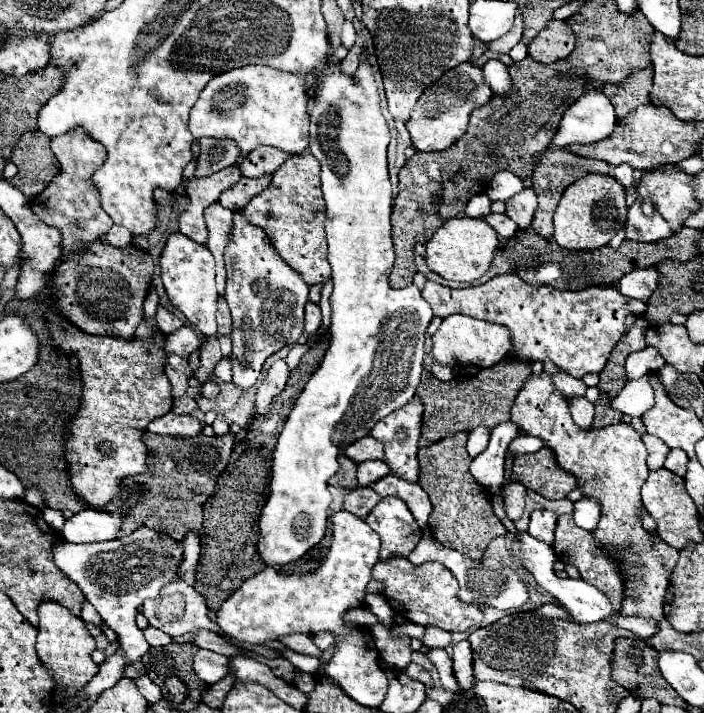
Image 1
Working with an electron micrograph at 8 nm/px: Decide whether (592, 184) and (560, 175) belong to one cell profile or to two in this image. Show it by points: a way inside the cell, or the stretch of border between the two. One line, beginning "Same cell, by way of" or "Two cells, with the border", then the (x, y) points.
Two cells, with the border (552, 240), (555, 209), (565, 189), (568, 189), (569, 185), (575, 183), (577, 179), (590, 174), (611, 176)

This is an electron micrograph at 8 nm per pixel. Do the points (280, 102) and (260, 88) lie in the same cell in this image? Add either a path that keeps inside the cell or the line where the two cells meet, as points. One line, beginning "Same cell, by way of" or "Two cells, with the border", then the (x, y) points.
Same cell, by way of (267, 103)

